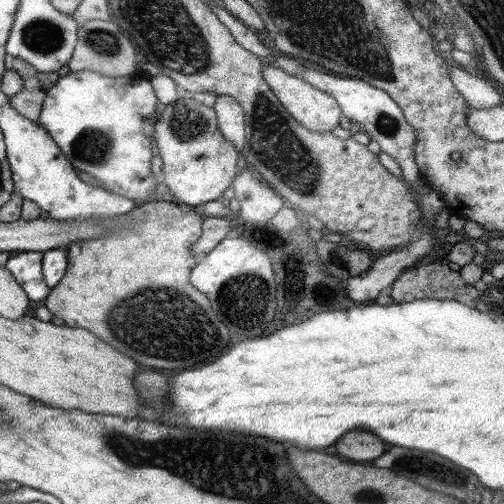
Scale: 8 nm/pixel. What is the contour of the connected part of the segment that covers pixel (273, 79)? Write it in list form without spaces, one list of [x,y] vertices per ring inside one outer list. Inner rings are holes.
[[[265,64],[262,69],[263,80],[282,104],[282,107],[294,118],[294,120],[311,132],[331,132],[339,123],[340,108],[337,103],[324,92],[315,90],[301,77],[295,77],[285,73],[281,69],[273,67],[273,64]]]

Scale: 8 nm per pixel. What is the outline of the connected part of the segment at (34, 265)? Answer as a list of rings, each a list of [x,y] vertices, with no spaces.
[[[35,251],[20,252],[9,257],[4,267],[23,289],[26,297],[33,302],[43,300],[51,288],[46,285],[41,272],[42,253]]]

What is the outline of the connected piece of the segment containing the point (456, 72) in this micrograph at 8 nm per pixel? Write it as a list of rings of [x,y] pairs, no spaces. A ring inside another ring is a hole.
[[[449,67],[448,75],[470,108],[485,109],[502,104],[501,95],[497,93],[495,86],[478,73]]]

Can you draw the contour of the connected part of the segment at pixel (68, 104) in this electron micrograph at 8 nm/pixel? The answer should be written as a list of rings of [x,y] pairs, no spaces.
[[[90,70],[68,72],[49,87],[37,118],[37,125],[45,129],[73,168],[89,174],[97,182],[101,182],[103,187],[107,187],[107,190],[119,196],[123,195],[135,205],[152,200],[152,191],[157,184],[156,178],[149,170],[151,140],[141,130],[141,122],[149,118],[155,110],[156,96],[149,78],[139,74],[142,73],[135,72],[131,76],[113,78]]]

